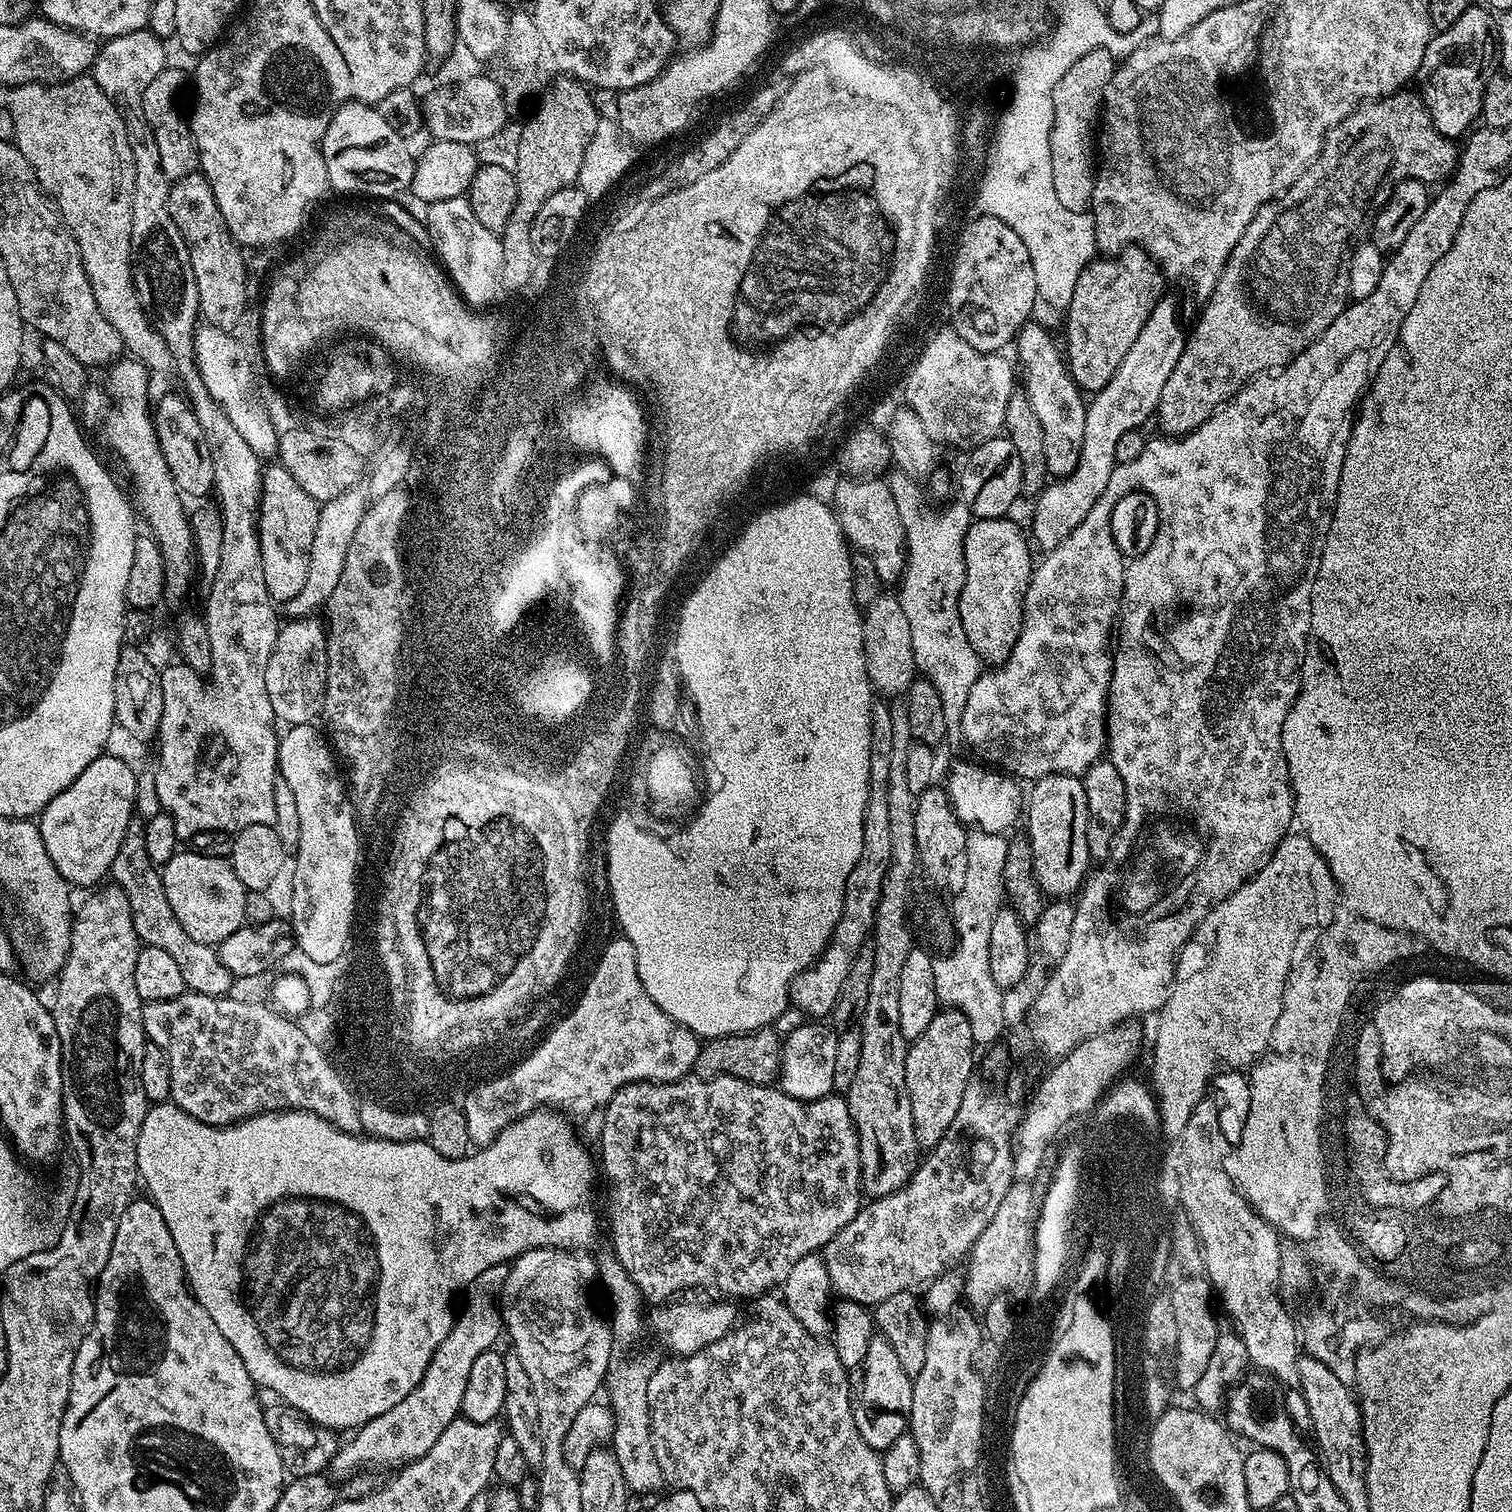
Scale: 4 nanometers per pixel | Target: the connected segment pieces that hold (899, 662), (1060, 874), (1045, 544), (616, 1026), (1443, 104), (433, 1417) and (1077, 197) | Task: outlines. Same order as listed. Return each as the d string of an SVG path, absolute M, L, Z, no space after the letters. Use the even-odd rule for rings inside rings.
M881 594L865 607L864 618L864 657L868 680L873 689L884 696L903 697L912 681L917 679L918 669L914 658L914 646L910 642L910 626L902 611L899 595Z
M1050 774L1043 776L1041 780L1035 781L1031 785L1032 793L1027 793L1026 796L1026 820L1028 816L1028 833L1026 839L1030 850L1032 851L1032 873L1036 879L1036 885L1040 887L1041 893L1048 898L1068 898L1073 894L1081 891L1081 885L1084 883L1086 877L1089 875L1090 866L1088 866L1088 856L1090 860L1090 850L1088 854L1088 838L1090 838L1090 831L1086 828L1086 790L1084 789L1084 781L1079 776L1067 776L1066 774Z
M1161 298L1157 302L1146 326L1142 326L1138 338L1134 338L1134 346L1130 346L1126 358L1122 358L1122 366L1114 370L1114 378L1110 378L1102 391L1091 397L1078 466L1067 478L1053 479L1035 497L1036 509L1032 512L1030 536L1035 547L1041 548L1041 553L1054 551L1062 538L1066 538L1066 534L1070 534L1070 530L1090 514L1092 507L1104 500L1102 490L1109 488L1110 474L1117 465L1115 451L1118 438L1127 431L1143 429L1143 424L1153 419L1162 398L1162 386L1166 386L1166 378L1174 374L1174 366L1178 366L1178 358L1182 358L1186 339L1186 328L1184 332L1180 325L1180 308L1168 299Z
M617 936L608 942L609 940L603 945L605 948L580 1001L573 1006L572 1013L565 1020L555 1021L554 1027L544 1036L542 1046L528 1052L519 1063L507 1070L467 1089L466 1094L470 1097L482 1098L482 1102L475 1106L474 1113L467 1115L468 1133L473 1145L483 1146L494 1142L496 1135L506 1126L545 1106L555 1106L569 1117L588 1116L596 1107L597 1111L607 1104L609 1098L622 1086L637 1084L639 1080L668 1084L672 1080L685 1079L695 1069L702 1047L701 1037L670 1019L654 1003L650 994L646 994L642 978L638 978L638 962L633 943L623 936Z
M1469 5L1461 18L1433 35L1432 40L1427 44L1426 53L1422 56L1422 66L1417 72L1416 79L1418 85L1420 84L1418 95L1428 107L1432 125L1436 127L1440 136L1457 138L1456 136L1462 135L1463 137L1480 120L1482 94L1485 93L1490 78L1497 73L1499 61L1498 30L1495 19L1492 20L1490 15L1492 14L1485 7Z
M495 1264L490 1266L490 1270L482 1270L482 1274L468 1284L452 1321L450 1334L434 1354L422 1382L418 1382L418 1386L414 1386L414 1390L410 1390L398 1406L355 1429L353 1436L356 1437L349 1444L343 1443L332 1459L332 1476L334 1474L345 1481L356 1468L411 1464L426 1455L430 1446L442 1438L442 1430L446 1430L446 1426L461 1415L462 1394L466 1394L466 1381L470 1379L470 1369L474 1367L478 1354L493 1351L497 1347L496 1339L505 1331L500 1292L508 1277L508 1269L508 1264Z
M1104 48L1091 50L1078 58L1070 70L1062 75L1053 88L1054 118L1050 130L1052 157L1050 166L1054 174L1054 194L1066 210L1088 212L1092 202L1092 187L1096 181L1094 175L1094 129L1102 115L1104 95L1100 89L1106 88L1117 61ZM1064 156L1064 160L1062 157ZM1064 164L1064 168L1062 167Z

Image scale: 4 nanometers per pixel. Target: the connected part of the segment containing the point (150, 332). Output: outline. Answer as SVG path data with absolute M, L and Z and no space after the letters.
M88 74L50 84L15 85L9 92L12 92L8 96L8 116L12 119L11 139L17 150L26 158L26 162L30 162L40 187L56 205L61 220L76 239L82 266L94 290L94 302L98 302L98 310L102 310L106 322L110 322L114 330L118 330L125 349L139 360L149 373L171 373L174 361L170 346L166 346L162 334L156 329L147 307L136 293L136 284L132 280L132 207L136 167L132 138L124 124L124 113Z

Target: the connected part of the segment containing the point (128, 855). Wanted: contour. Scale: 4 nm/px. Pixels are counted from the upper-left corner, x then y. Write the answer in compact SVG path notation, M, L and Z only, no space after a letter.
M132 822L128 825L128 833L122 838L122 846L118 846L118 854L114 854L114 862L110 873L114 884L125 892L130 902L130 914L133 916L134 930L141 945L158 946L158 950L166 950L166 954L174 957L181 969L183 982L189 991L206 993L208 996L225 996L232 989L234 977L222 966L220 953L211 944L197 942L190 938L186 930L182 930L182 922L170 910L170 901L166 899L166 886L162 886L161 869L152 863L150 854L146 854L146 842L141 825Z

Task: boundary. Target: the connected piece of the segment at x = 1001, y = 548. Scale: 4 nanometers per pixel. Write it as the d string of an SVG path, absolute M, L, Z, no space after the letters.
M992 514L987 518L973 519L971 526L966 530L964 539L966 578L958 598L958 614L962 618L962 630L966 630L966 642L974 646L974 654L988 666L1003 664L1006 658L1010 658L1010 650L1014 650L1014 642L1018 642L1018 634L1022 630L1024 621L1024 599L1028 584L1032 580L1034 567L1033 549L1030 547L1025 529L1023 532L1014 521L999 520L996 516L999 515Z

